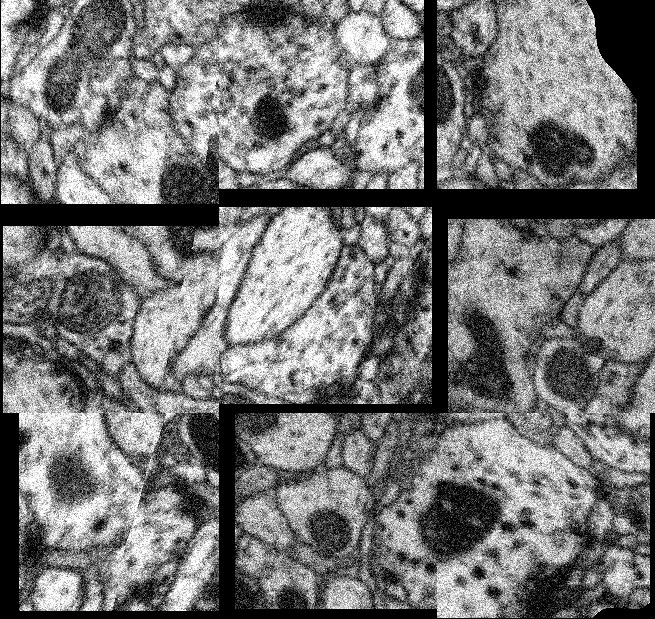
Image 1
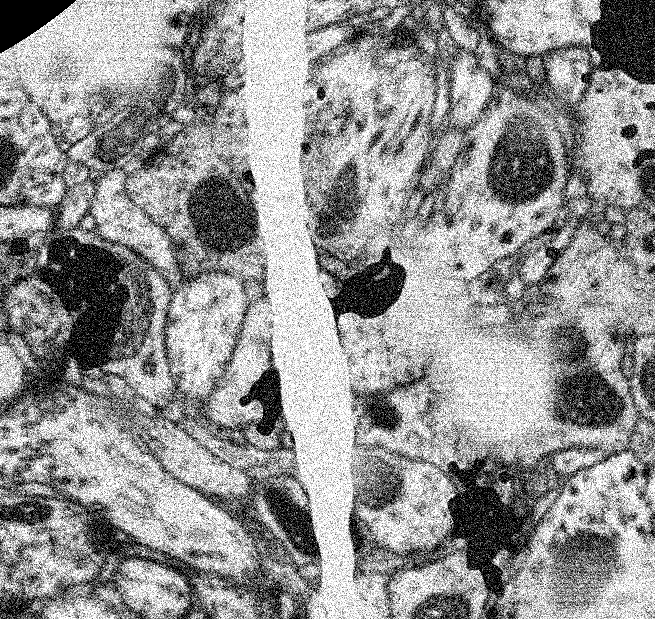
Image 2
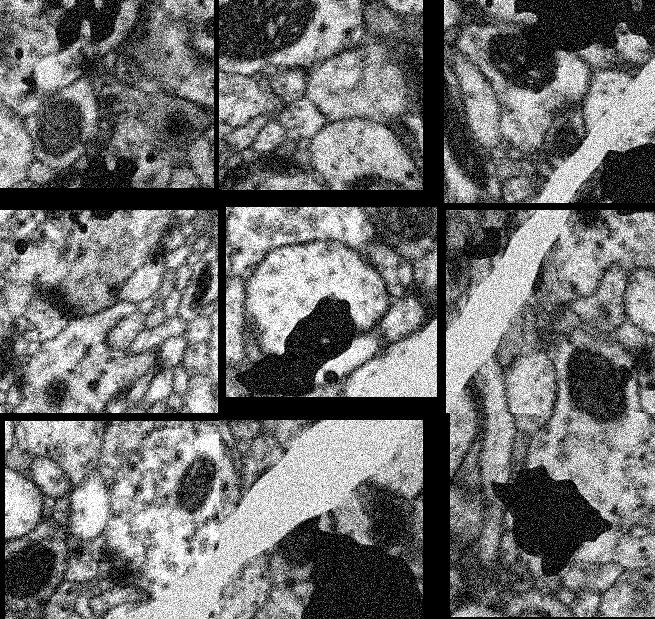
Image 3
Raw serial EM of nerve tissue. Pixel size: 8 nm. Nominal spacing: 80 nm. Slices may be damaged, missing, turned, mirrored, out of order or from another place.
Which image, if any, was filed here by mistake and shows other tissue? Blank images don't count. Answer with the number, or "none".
none

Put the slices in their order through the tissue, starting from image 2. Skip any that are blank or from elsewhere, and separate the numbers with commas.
2, 1, 3

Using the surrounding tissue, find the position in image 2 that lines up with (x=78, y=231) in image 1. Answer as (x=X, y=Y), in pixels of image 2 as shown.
(x=102, y=216)

